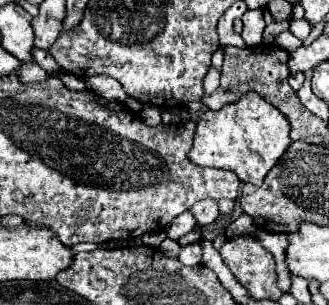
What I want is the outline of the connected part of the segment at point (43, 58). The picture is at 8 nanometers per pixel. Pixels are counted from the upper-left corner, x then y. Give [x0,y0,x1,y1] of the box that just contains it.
[33,48,65,72]

